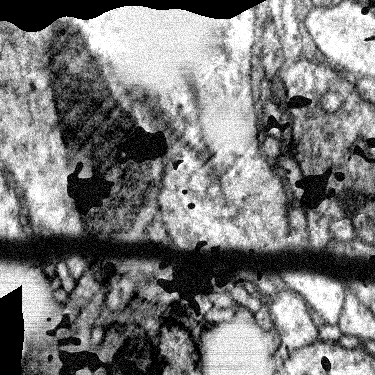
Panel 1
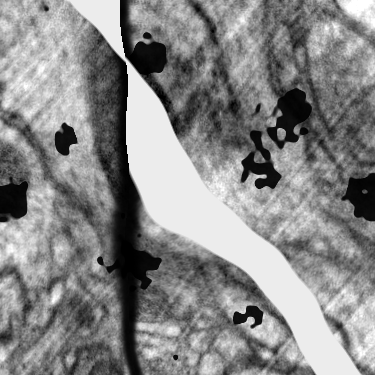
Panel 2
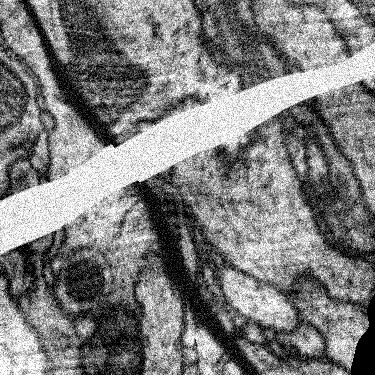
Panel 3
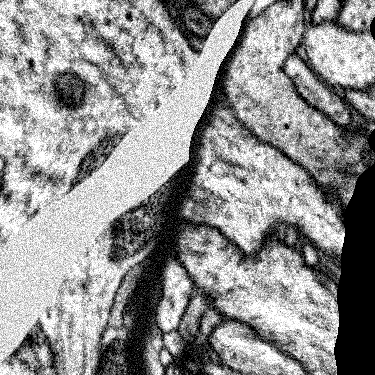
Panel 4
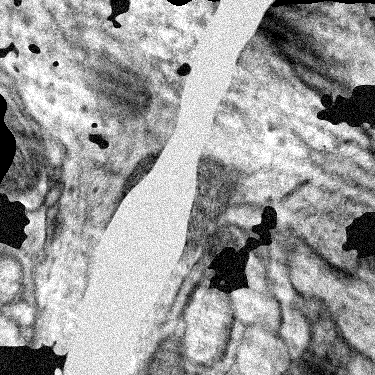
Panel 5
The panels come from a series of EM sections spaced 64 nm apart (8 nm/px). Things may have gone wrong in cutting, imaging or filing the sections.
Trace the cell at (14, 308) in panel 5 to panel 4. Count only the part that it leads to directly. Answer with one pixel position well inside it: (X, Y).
(44, 354)

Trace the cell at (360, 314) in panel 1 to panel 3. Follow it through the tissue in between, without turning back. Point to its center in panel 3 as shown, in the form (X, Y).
(306, 342)

